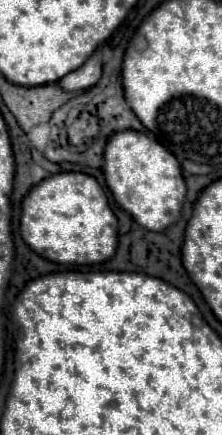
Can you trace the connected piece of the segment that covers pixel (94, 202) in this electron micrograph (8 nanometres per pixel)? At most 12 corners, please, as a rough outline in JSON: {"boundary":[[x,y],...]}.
{"boundary":[[84,172],[22,200],[20,234],[42,258],[114,256],[118,218]]}

